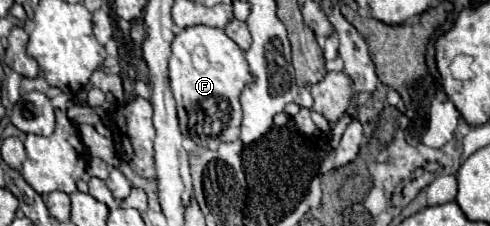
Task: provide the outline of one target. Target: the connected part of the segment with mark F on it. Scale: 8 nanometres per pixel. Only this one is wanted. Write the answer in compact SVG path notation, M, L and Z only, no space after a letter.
M206 25L186 27L177 33L172 41L170 57L170 85L172 95L178 103L178 119L182 135L194 143L218 149L220 143L236 141L240 137L240 91L252 81L248 63L240 47L224 33Z

